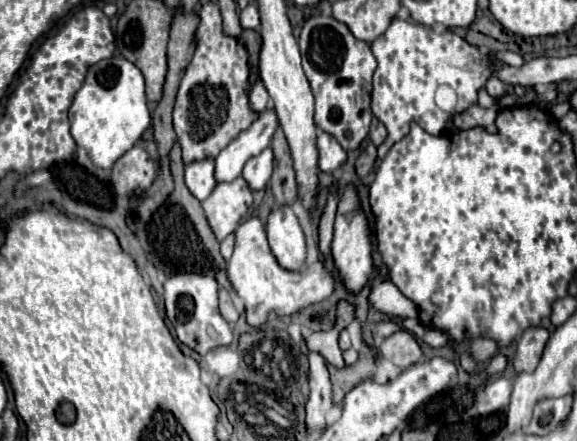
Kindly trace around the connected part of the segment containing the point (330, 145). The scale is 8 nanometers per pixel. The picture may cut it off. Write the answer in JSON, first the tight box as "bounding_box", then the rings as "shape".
{"bounding_box":[316,133,346,173],"shape":[[[320,133],[316,139],[318,145],[318,169],[324,173],[334,173],[340,169],[340,165],[346,161],[346,151],[342,145],[326,133]]]}

